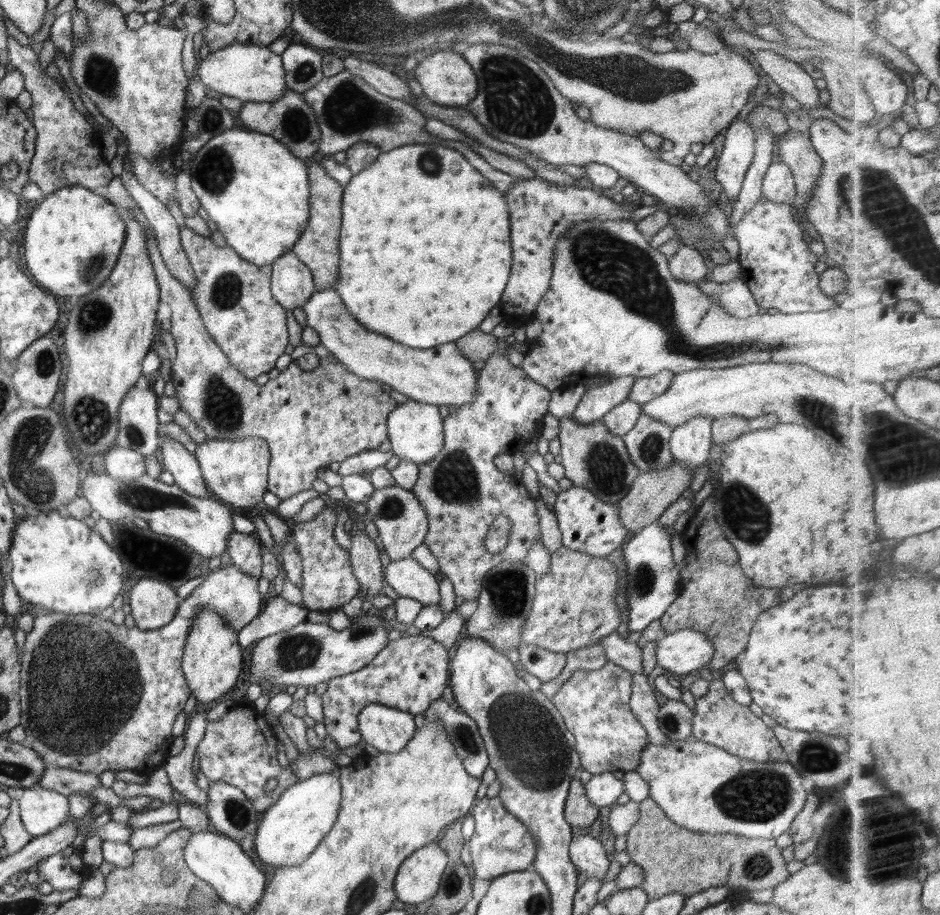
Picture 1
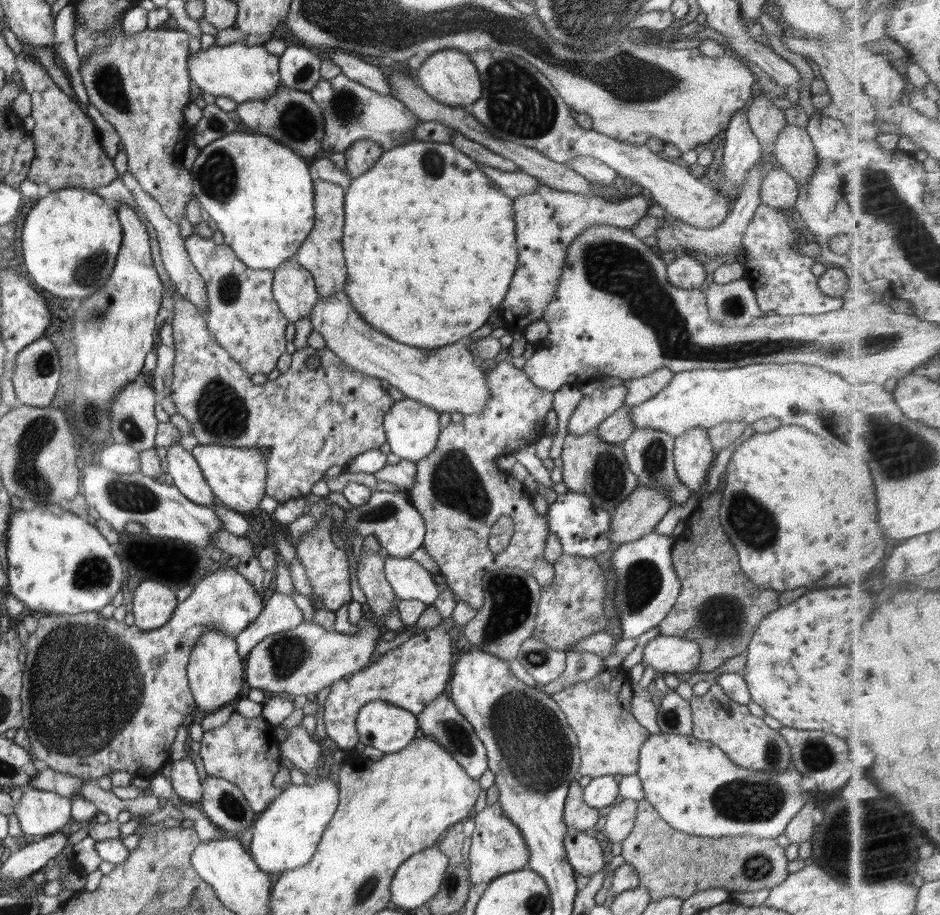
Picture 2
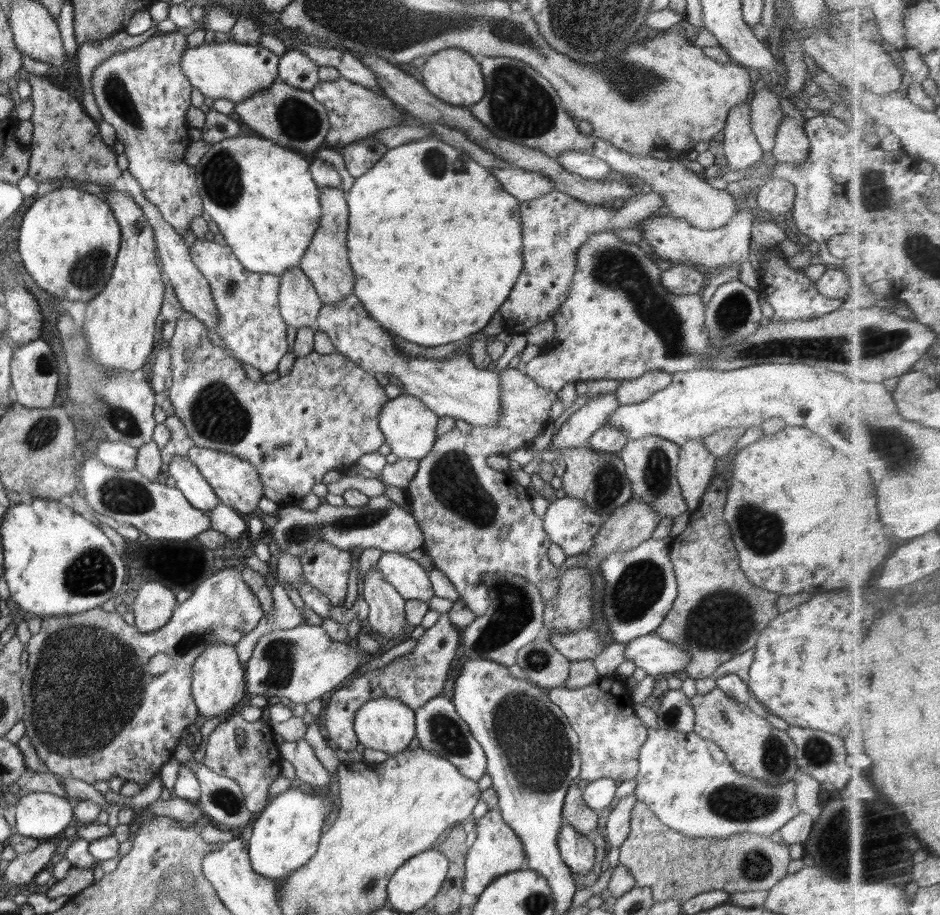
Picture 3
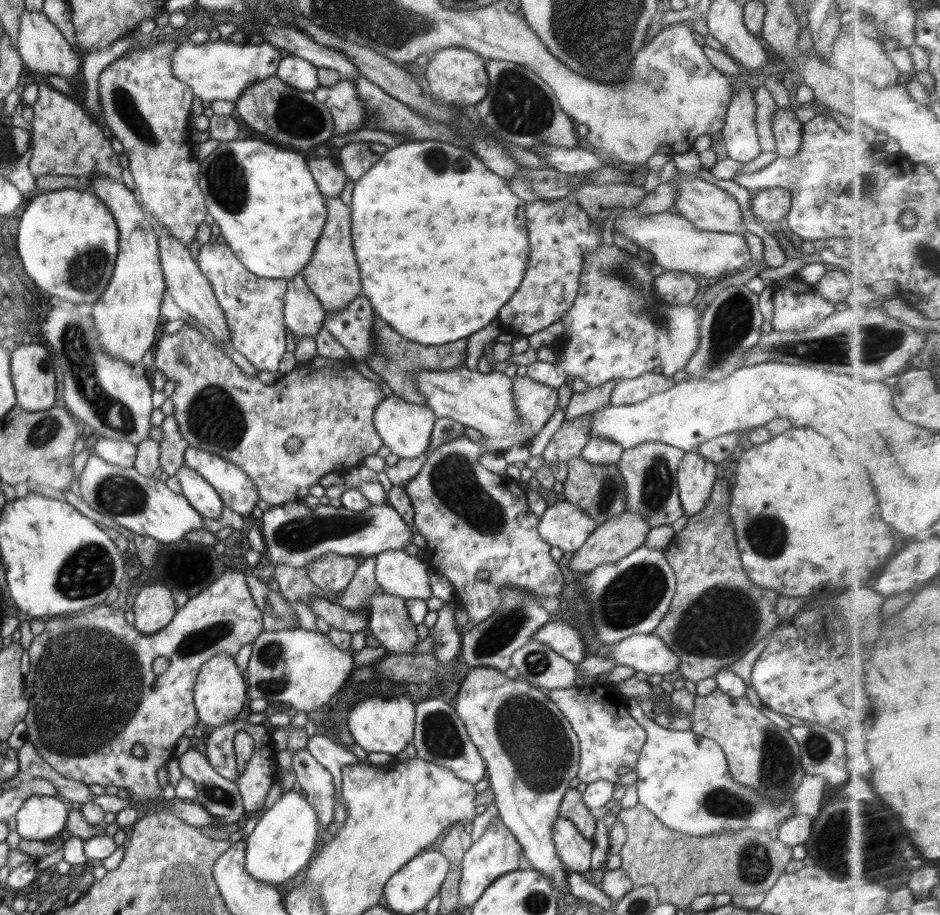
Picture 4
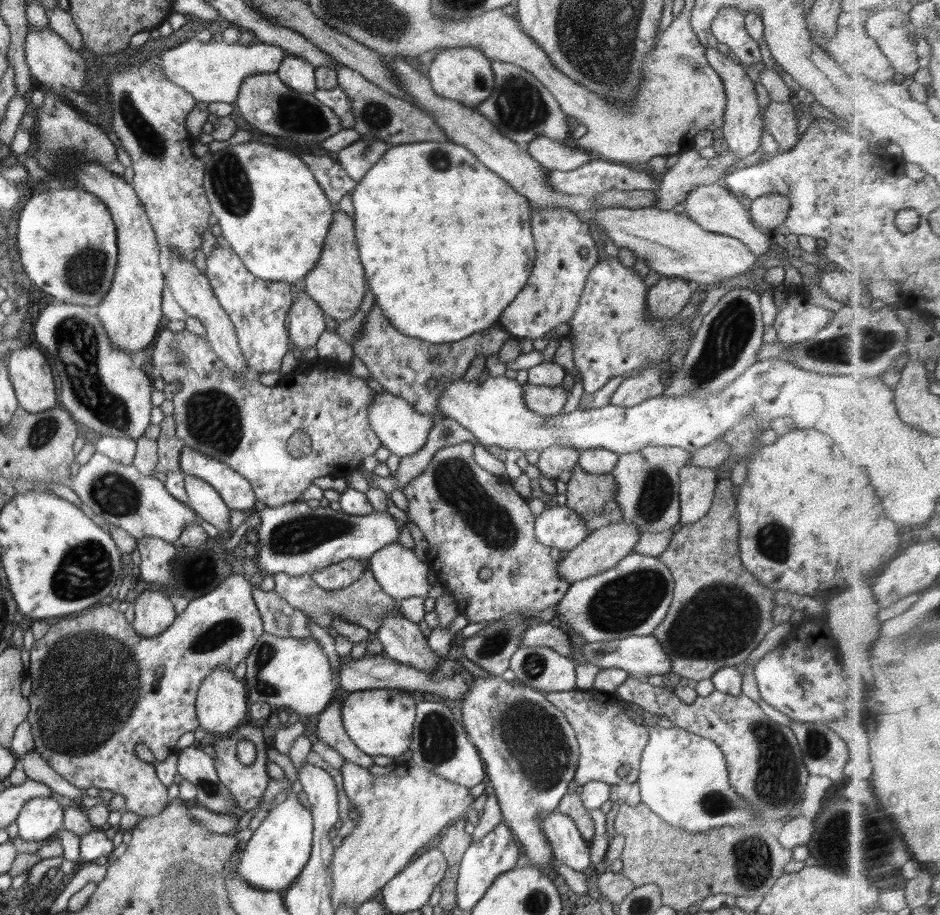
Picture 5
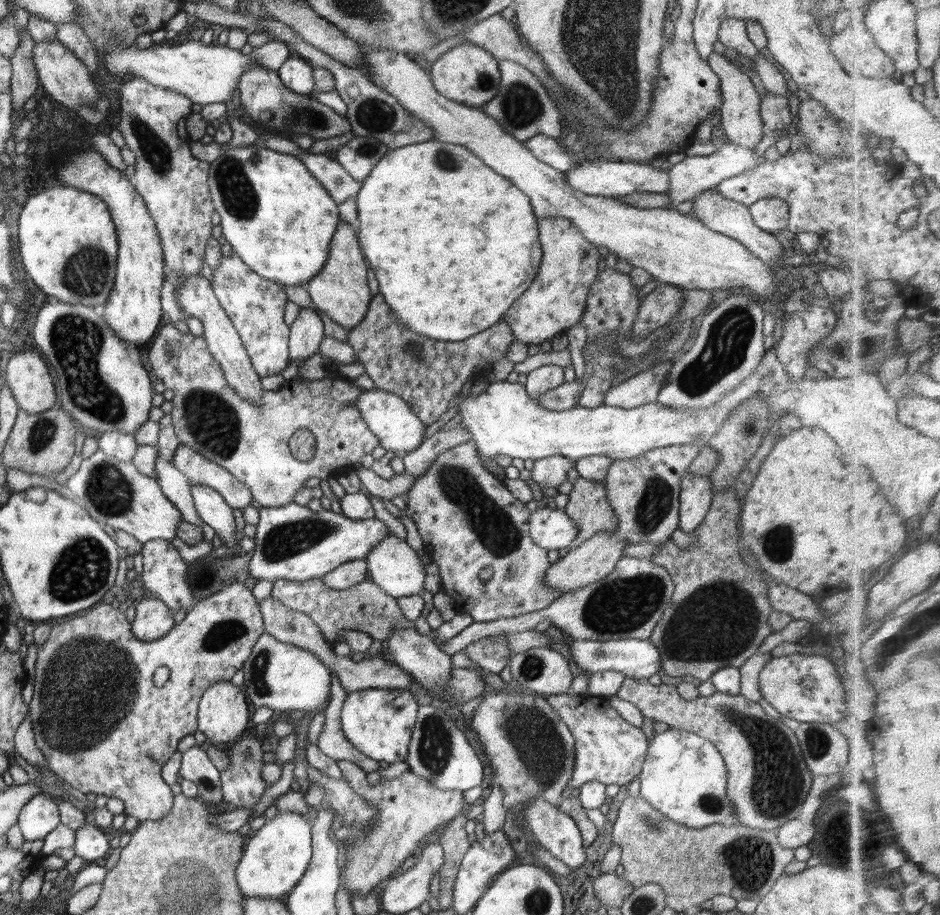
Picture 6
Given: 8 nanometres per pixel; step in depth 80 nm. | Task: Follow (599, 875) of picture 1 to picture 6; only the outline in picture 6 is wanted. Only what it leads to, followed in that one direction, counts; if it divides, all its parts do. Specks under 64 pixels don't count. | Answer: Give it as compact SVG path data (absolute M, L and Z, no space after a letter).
M536 797L527 804L523 812L524 817L526 817L524 821L528 825L527 828L529 828L529 832L537 840L537 844L550 852L554 858L558 858L558 860L561 860L572 869L578 868L586 864L586 862L590 862L580 829L574 820L568 817L568 814L560 812L558 806L551 805L551 802L548 802L542 797Z

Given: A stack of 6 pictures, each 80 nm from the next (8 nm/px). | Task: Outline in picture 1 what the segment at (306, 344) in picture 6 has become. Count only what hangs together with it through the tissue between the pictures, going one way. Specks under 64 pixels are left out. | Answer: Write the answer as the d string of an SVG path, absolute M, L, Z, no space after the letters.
M291 250L271 265L271 291L274 300L290 311L302 309L315 291L310 269Z

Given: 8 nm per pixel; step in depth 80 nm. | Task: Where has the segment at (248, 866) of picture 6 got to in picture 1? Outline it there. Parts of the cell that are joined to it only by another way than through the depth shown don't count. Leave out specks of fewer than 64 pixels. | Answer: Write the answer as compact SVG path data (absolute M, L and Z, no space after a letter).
M332 772L314 774L286 788L258 823L253 840L258 858L270 866L300 866L336 824L341 796L339 778Z

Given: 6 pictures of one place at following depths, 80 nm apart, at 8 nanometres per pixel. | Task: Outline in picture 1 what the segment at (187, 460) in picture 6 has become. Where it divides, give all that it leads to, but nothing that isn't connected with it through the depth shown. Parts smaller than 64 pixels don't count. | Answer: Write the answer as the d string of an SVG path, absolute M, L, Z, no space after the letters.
M261 438L240 440L206 440L193 454L198 460L203 479L211 496L230 508L251 508L263 502L267 491L271 454L268 443Z

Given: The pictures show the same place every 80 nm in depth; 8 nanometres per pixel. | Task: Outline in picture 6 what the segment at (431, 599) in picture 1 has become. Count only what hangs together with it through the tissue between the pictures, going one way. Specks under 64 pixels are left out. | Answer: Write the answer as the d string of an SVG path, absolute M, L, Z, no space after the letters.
M391 534L384 536L364 560L367 562L368 579L389 596L398 599L400 596L420 595L425 591L424 581L427 572L424 570L424 563L417 552L408 546L407 542L402 542L402 539Z

